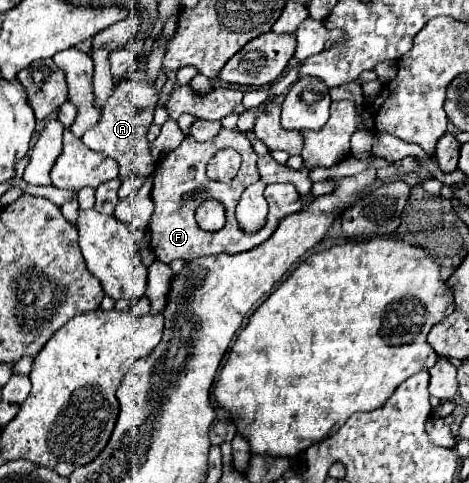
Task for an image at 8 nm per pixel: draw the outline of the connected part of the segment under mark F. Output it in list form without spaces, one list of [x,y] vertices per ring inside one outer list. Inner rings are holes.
[[[223,128],[219,132],[219,136],[205,142],[198,142],[191,136],[186,137],[179,148],[175,148],[165,158],[161,158],[157,162],[157,170],[155,170],[155,176],[153,176],[151,196],[153,196],[153,202],[155,202],[155,212],[153,212],[151,222],[149,222],[149,234],[151,234],[149,246],[155,252],[157,260],[163,262],[163,264],[171,264],[177,258],[189,262],[189,260],[195,260],[195,258],[201,258],[201,256],[211,256],[211,254],[221,254],[221,252],[239,254],[239,252],[253,250],[255,246],[259,246],[267,238],[271,238],[271,234],[279,226],[279,220],[299,212],[303,208],[303,200],[301,200],[301,196],[299,196],[299,192],[295,190],[293,184],[267,184],[267,188],[265,188],[265,200],[269,202],[267,224],[259,232],[249,236],[249,234],[241,232],[241,228],[237,224],[235,206],[237,206],[243,190],[257,180],[259,180],[257,154],[253,152],[251,142],[247,140],[245,134],[241,134],[237,130]],[[221,148],[241,150],[241,158],[243,158],[239,174],[227,184],[210,181],[206,175],[208,160]],[[205,200],[219,200],[225,206],[227,224],[219,232],[205,232],[197,226],[195,210]]]

